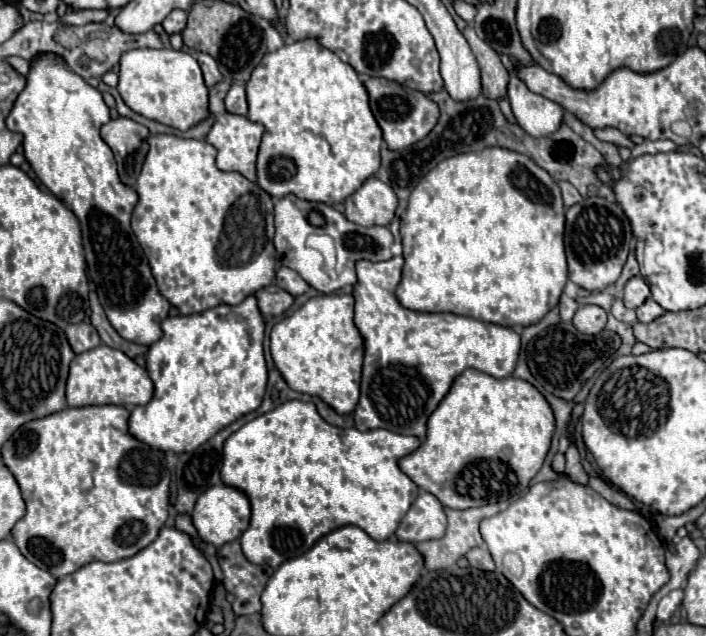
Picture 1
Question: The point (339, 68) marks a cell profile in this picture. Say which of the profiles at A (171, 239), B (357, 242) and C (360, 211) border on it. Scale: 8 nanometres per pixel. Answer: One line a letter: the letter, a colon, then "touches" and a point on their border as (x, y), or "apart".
A: touches (265, 190)
B: touches (306, 200)
C: touches (357, 189)

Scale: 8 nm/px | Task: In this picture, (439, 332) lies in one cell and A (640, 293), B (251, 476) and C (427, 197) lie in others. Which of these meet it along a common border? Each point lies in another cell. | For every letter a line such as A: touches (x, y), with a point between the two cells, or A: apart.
A: apart
B: touches (388, 430)
C: touches (440, 312)

